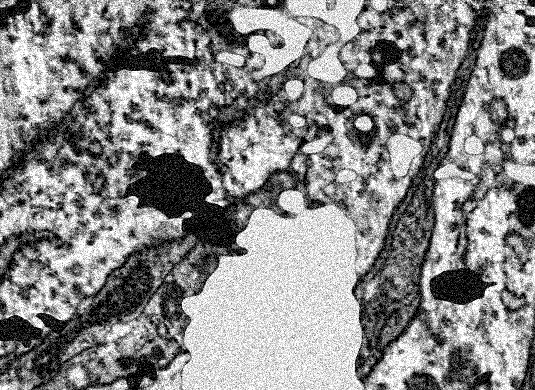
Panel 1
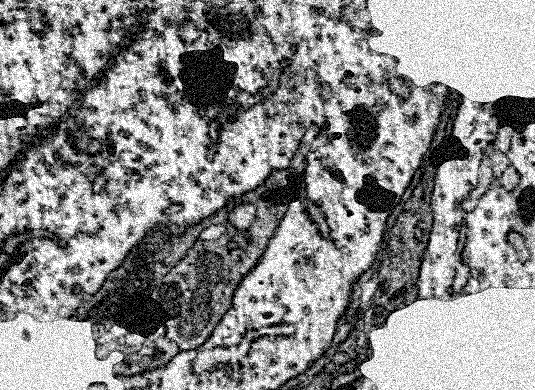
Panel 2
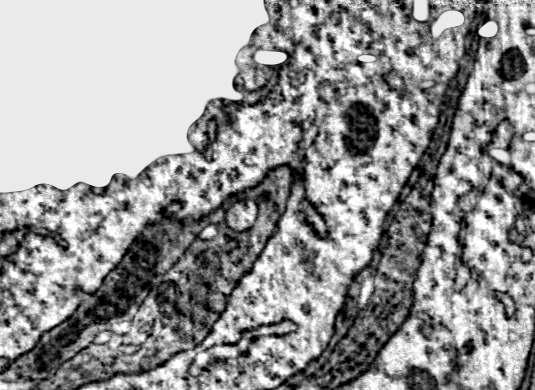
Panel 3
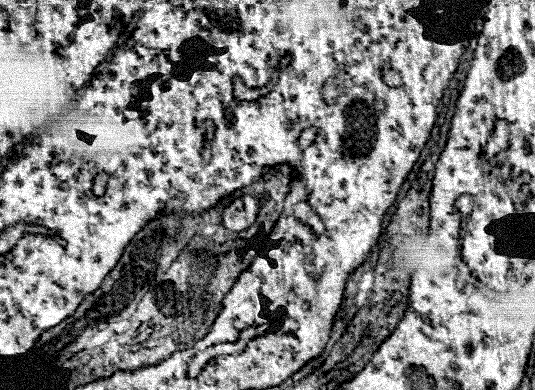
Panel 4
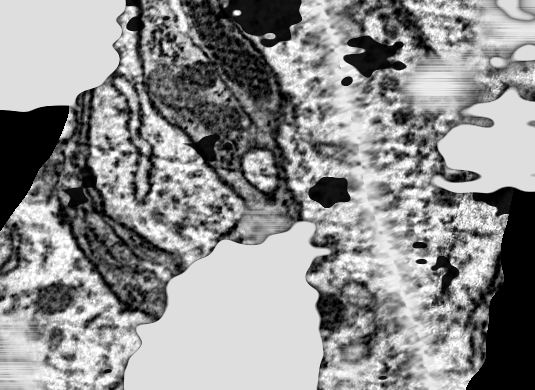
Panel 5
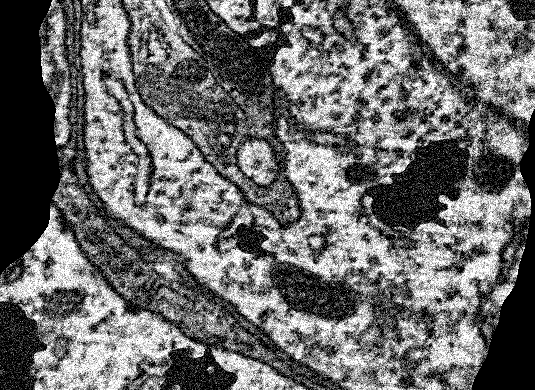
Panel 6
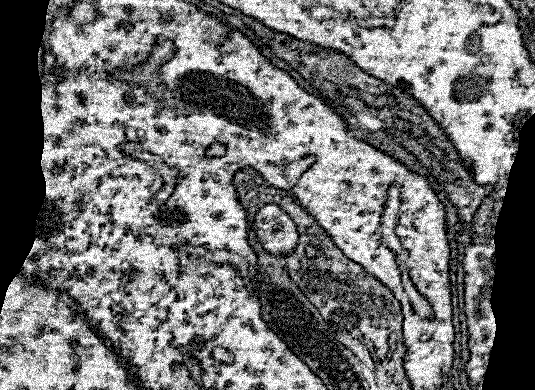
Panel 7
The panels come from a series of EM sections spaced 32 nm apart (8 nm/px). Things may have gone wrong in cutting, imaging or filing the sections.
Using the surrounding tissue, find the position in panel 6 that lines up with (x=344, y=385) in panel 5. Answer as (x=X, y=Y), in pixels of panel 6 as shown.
(x=353, y=373)

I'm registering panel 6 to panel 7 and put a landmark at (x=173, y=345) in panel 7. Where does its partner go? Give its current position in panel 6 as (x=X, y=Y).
(x=362, y=45)

